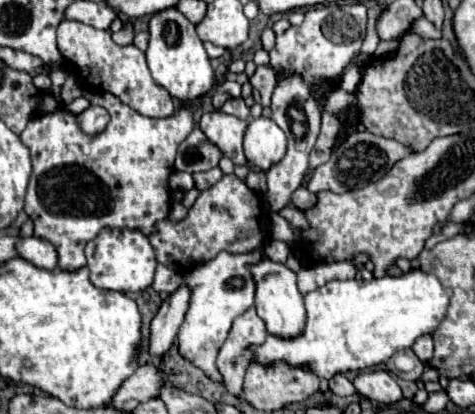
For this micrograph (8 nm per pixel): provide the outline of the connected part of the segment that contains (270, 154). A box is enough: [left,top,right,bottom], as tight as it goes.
[243,116,287,172]

